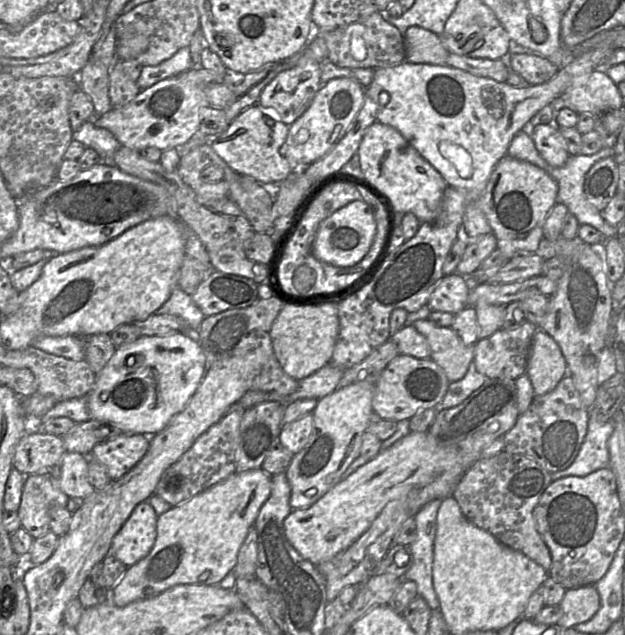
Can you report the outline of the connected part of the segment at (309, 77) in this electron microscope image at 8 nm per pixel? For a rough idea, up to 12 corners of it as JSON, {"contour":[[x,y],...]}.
{"contour":[[322,64],[282,71],[258,105],[290,126],[321,88]]}

